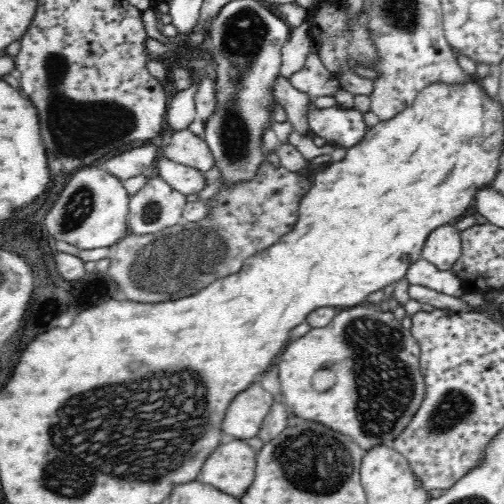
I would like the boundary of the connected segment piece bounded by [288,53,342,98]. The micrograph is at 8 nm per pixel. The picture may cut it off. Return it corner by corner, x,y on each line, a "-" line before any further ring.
310,53
305,60
304,68
288,78
296,88
313,98
334,96
341,89
338,79
326,69
318,54

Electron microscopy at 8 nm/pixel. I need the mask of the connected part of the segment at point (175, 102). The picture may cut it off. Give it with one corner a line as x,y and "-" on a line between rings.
196,85
186,90
178,91
167,106
166,120
168,126
174,131
188,129
199,114
196,112
195,92

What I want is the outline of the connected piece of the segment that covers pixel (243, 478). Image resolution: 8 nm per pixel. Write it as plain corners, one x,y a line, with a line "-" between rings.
233,439
220,444
202,465
197,480
241,498
254,480
256,456
246,440

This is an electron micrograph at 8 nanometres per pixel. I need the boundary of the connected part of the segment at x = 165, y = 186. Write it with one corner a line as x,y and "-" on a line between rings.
152,177
136,194
129,197
128,233
142,236
158,233
169,226
180,224
184,220
186,203
185,194
174,190
162,177

